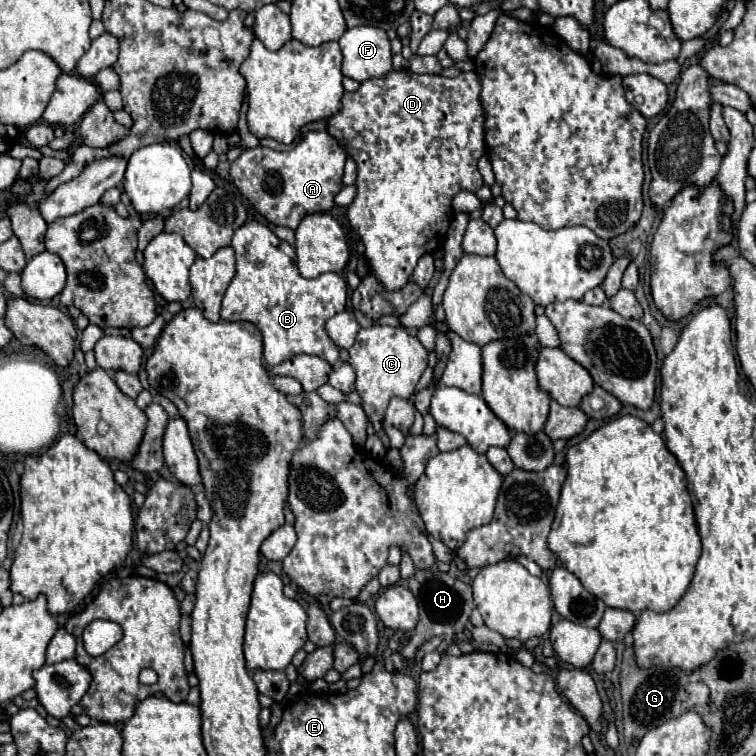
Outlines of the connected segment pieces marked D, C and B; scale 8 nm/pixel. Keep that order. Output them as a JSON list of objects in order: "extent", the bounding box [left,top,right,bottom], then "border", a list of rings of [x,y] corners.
[{"extent":[328,69,486,291],"border":[[[404,69],[404,71],[390,71],[382,79],[368,79],[360,85],[358,91],[344,93],[342,111],[328,119],[328,133],[334,135],[336,139],[340,139],[340,135],[342,135],[342,139],[346,143],[346,153],[352,155],[356,165],[358,165],[358,179],[356,179],[358,195],[348,207],[348,221],[364,243],[364,249],[366,249],[364,255],[368,259],[370,271],[380,279],[384,289],[388,289],[388,291],[400,289],[400,287],[404,287],[404,283],[410,281],[412,271],[416,267],[416,261],[424,253],[434,253],[442,247],[450,219],[452,219],[452,207],[450,205],[452,205],[454,195],[460,191],[478,191],[484,185],[482,177],[478,173],[478,167],[476,167],[478,159],[486,151],[486,147],[484,147],[484,109],[480,109],[480,77],[474,71],[460,73],[458,77],[448,79],[448,77],[438,77],[438,75],[416,75],[410,69]]]},{"extent":[348,325,428,427],"border":[[[374,325],[358,331],[356,343],[350,347],[348,363],[354,367],[358,377],[356,391],[362,397],[362,409],[376,427],[376,421],[382,419],[382,413],[386,411],[392,395],[410,399],[410,395],[416,391],[416,383],[428,367],[428,351],[402,327]]]},{"extent":[222,221,348,367],"border":[[[260,221],[244,223],[232,237],[236,253],[236,275],[222,299],[224,321],[250,321],[264,337],[264,361],[274,367],[298,353],[324,357],[330,365],[338,361],[338,347],[324,331],[324,323],[344,311],[348,285],[338,273],[304,279],[296,267],[296,251],[278,239]]]}]

